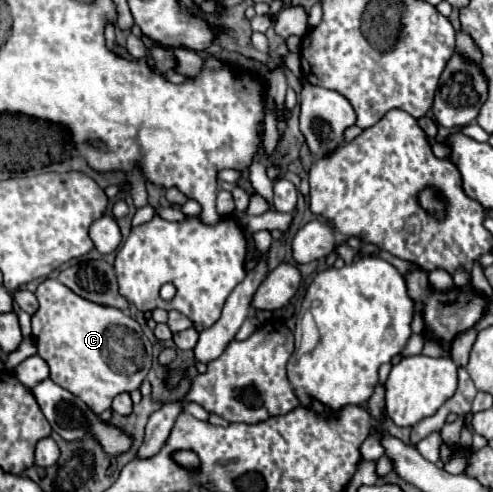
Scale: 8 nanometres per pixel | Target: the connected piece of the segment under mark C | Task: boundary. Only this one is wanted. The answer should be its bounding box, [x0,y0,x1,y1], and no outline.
[33,279,151,413]

